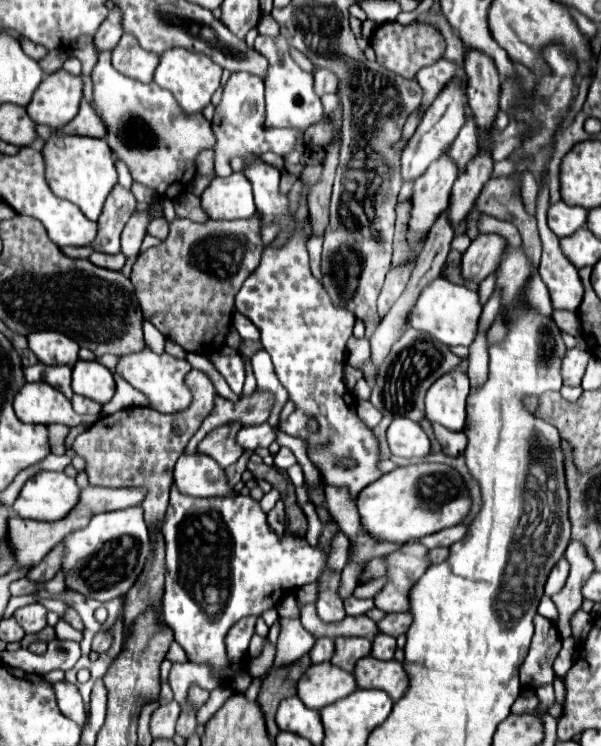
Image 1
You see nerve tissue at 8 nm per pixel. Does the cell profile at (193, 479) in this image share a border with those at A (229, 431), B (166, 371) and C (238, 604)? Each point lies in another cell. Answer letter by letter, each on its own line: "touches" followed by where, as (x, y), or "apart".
A: touches (212, 458)
B: apart
C: touches (201, 497)

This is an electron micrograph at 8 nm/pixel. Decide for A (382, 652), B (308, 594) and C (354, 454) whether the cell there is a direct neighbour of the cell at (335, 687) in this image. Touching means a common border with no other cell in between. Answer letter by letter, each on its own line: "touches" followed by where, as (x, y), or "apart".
A: apart
B: apart
C: apart

